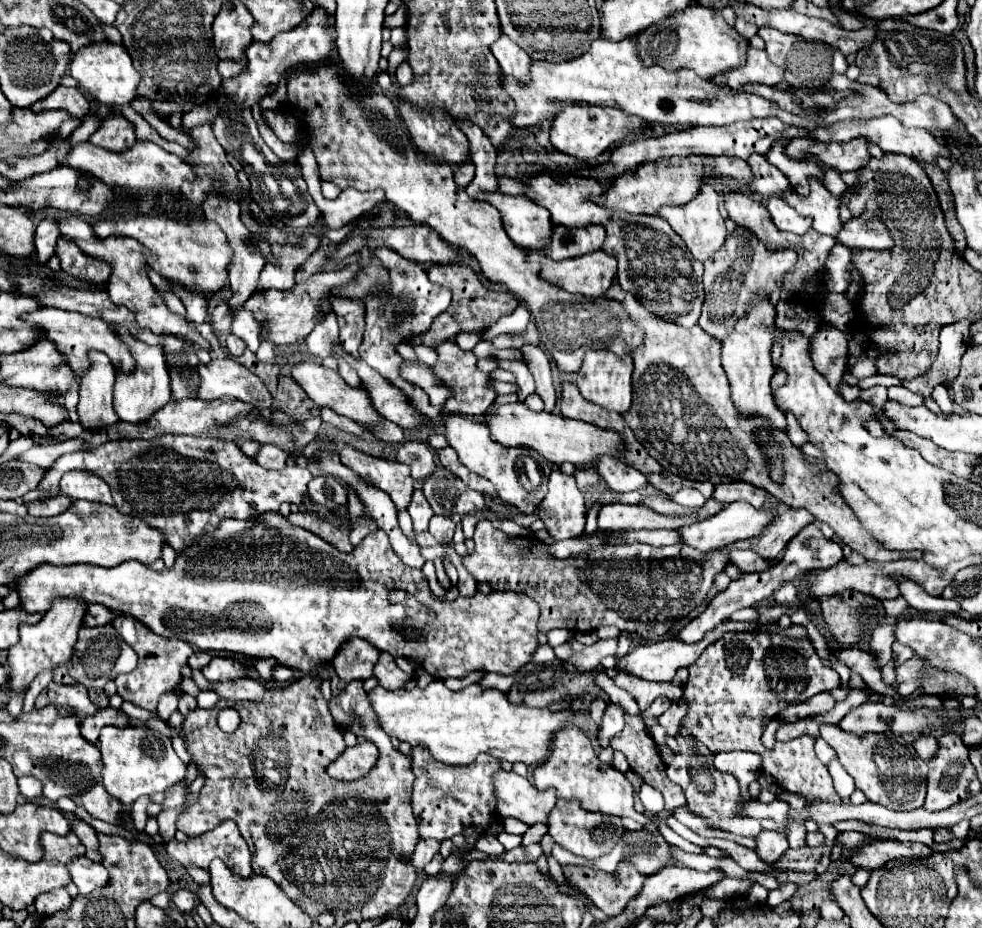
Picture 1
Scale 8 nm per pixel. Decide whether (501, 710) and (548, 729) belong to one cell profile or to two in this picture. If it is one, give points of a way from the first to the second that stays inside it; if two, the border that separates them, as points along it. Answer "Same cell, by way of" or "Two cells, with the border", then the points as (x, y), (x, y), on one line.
Same cell, by way of (525, 713)

